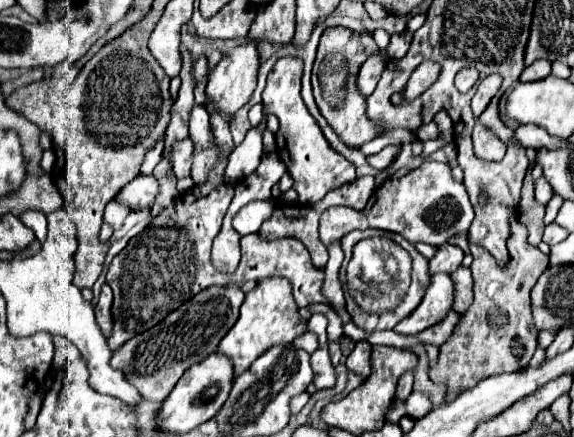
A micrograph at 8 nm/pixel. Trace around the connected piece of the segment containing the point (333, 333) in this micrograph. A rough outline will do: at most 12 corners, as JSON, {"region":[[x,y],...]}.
{"region":[[322,303],[308,306],[311,313],[328,318],[328,339],[337,341],[344,334],[341,318]]}

